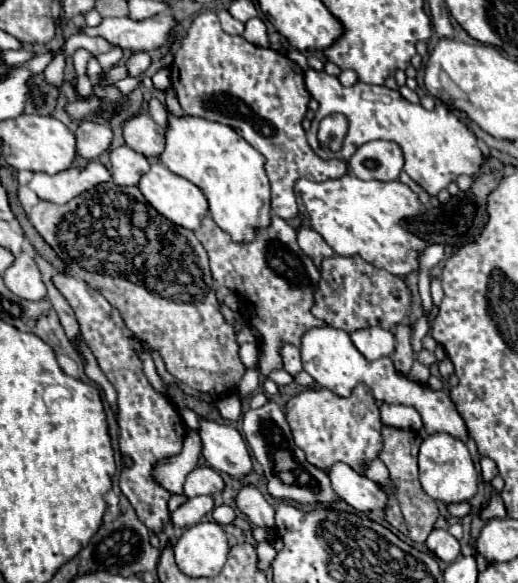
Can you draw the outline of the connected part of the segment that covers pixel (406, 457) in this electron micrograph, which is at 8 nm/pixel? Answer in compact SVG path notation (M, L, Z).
M385 426L381 430L383 436L383 448L379 452L379 460L389 470L389 482L387 486L381 486L381 490L387 494L387 506L385 506L385 520L397 528L401 534L411 538L413 542L425 542L429 532L435 526L435 520L439 516L439 508L431 496L427 496L421 488L419 474L417 474L417 452L421 446L421 436L413 430L401 430Z

